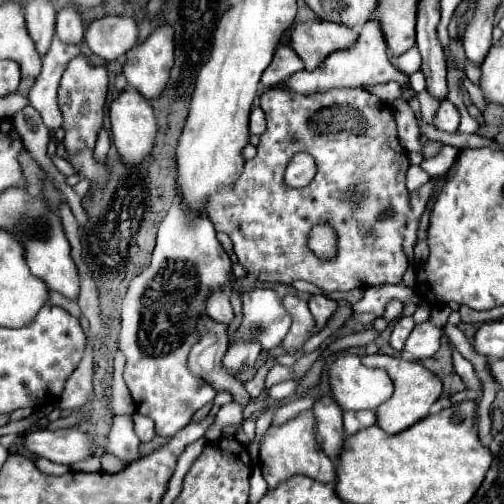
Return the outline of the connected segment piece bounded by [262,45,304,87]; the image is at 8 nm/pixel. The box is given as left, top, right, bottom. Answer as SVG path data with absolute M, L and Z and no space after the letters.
M280 45L274 51L274 59L268 65L268 69L262 73L262 85L264 87L276 87L286 83L296 71L304 69L304 63L288 45Z

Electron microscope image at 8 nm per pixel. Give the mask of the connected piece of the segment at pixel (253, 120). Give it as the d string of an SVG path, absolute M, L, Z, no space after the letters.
M254 107L250 113L250 131L254 135L262 135L266 131L266 119L264 119L264 111L260 107Z

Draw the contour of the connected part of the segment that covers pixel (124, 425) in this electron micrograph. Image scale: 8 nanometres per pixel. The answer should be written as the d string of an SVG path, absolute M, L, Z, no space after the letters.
M130 415L114 417L114 423L108 435L108 443L106 443L106 453L118 457L126 465L140 459L140 439L132 431Z

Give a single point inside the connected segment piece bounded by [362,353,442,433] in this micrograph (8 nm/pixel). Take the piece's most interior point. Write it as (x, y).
(415, 388)

